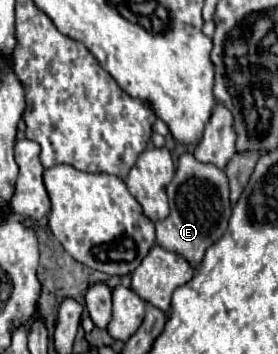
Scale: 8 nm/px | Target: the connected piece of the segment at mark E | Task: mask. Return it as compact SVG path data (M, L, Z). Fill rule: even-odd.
M184 153L178 159L176 175L166 191L170 199L170 215L156 223L156 243L168 251L184 255L194 267L198 267L206 249L216 243L228 227L232 211L228 199L228 177L216 165L200 163L192 153Z

